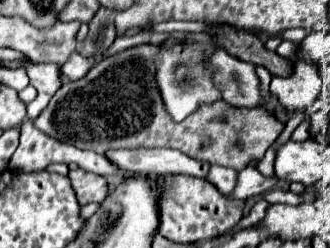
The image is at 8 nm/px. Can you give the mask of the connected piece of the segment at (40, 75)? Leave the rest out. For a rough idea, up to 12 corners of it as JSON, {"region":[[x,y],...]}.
{"region":[[29,64],[27,74],[37,98],[27,104],[27,114],[47,106],[61,86],[57,64]]}

